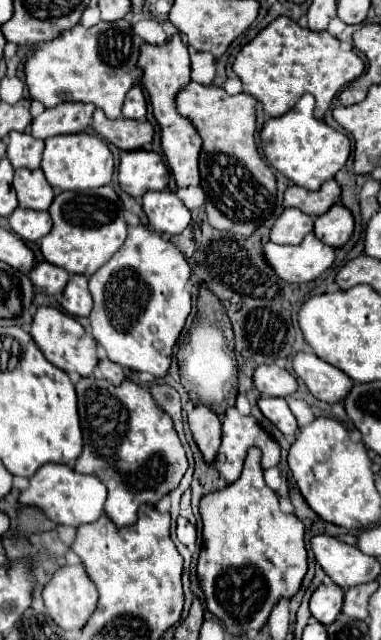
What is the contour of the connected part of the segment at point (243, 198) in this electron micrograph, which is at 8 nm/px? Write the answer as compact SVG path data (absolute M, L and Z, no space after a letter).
M190 81L176 97L178 111L188 117L202 137L200 187L206 193L208 223L218 231L250 237L274 211L276 177L256 145L256 99L248 93L226 95L214 85Z

